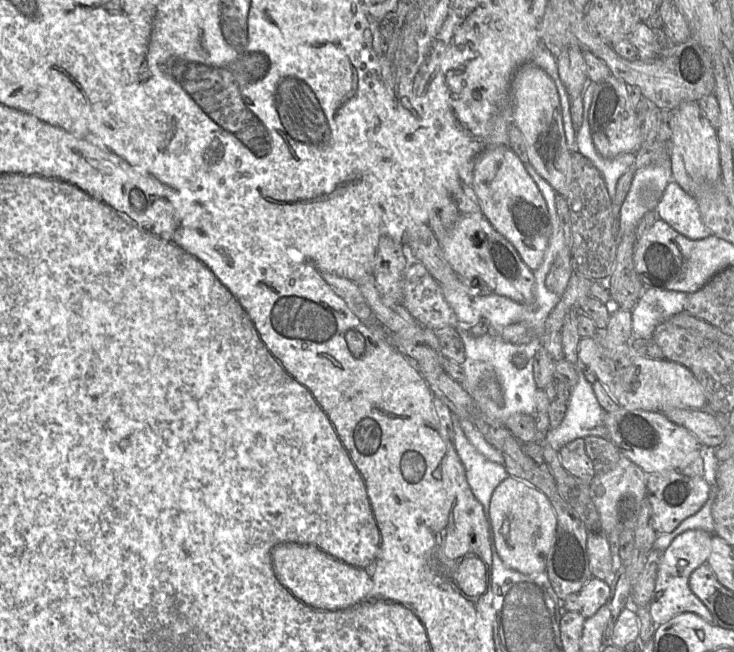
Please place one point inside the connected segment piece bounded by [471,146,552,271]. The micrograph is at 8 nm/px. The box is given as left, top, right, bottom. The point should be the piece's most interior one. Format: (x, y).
(509, 198)

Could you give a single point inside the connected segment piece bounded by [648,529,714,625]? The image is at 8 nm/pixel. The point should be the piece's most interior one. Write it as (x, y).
(689, 550)

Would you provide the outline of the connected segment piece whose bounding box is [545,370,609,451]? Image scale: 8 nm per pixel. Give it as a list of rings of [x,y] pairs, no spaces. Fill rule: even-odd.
[[[578,370],[578,374],[578,382],[572,390],[563,421],[558,427],[550,428],[545,436],[545,443],[557,451],[577,438],[598,436],[609,439],[607,412],[599,404],[592,384],[583,371]]]

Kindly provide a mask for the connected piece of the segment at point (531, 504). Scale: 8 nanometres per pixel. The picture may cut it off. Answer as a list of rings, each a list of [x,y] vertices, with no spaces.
[[[508,476],[495,488],[487,516],[494,550],[507,567],[523,574],[545,572],[555,543],[557,517],[542,491],[523,480]]]

